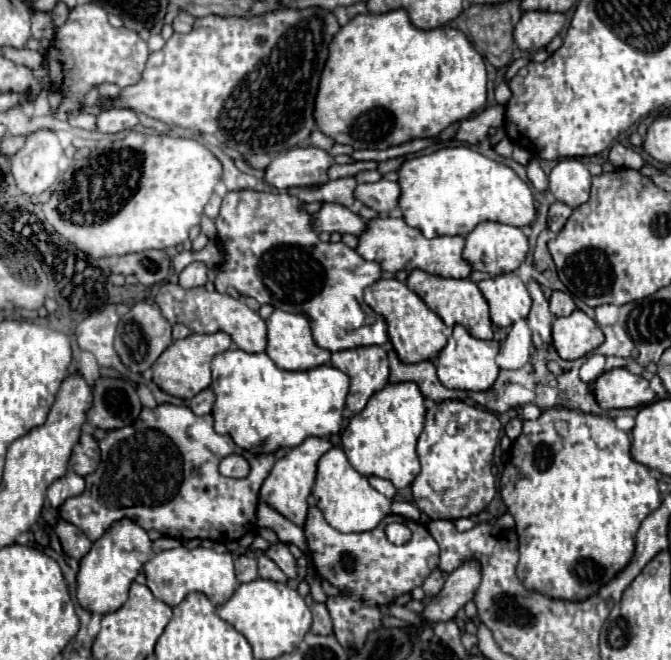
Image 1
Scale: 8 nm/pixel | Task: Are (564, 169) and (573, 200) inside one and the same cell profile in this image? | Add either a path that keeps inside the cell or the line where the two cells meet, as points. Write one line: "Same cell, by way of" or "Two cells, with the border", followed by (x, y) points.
Same cell, by way of (565, 185)

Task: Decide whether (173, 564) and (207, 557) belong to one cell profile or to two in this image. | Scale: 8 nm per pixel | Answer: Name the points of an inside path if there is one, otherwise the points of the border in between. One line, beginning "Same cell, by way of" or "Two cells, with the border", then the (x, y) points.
Same cell, by way of (190, 566)

